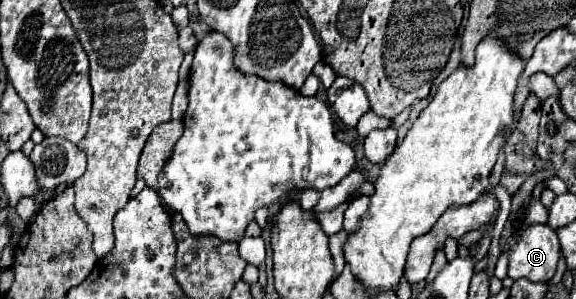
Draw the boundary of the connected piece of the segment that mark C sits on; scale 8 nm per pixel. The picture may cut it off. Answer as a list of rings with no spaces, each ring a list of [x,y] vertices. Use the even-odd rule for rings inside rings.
[[[548,224],[520,228],[518,238],[510,238],[504,248],[510,248],[508,276],[512,280],[528,278],[533,283],[549,282],[556,274],[560,244],[556,232]]]

